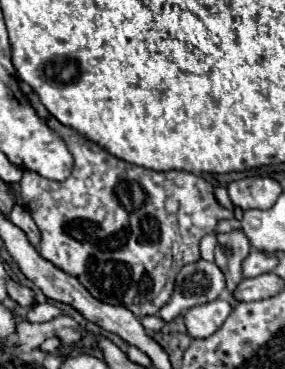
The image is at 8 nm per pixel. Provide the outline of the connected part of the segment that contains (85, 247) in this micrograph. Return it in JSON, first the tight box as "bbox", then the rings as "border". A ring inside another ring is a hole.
{"bbox":[20,92,234,316],"border":[[[34,92],[28,94],[30,106],[36,114],[66,142],[74,156],[74,170],[68,180],[54,182],[32,170],[24,170],[20,180],[20,194],[24,206],[30,210],[40,230],[40,256],[52,262],[62,272],[78,278],[78,282],[100,302],[126,306],[134,316],[158,314],[170,300],[174,278],[184,264],[200,260],[200,240],[216,230],[220,220],[232,220],[234,212],[222,208],[214,198],[214,186],[192,172],[156,172],[142,166],[128,164],[76,130],[60,124],[42,106]]]}

